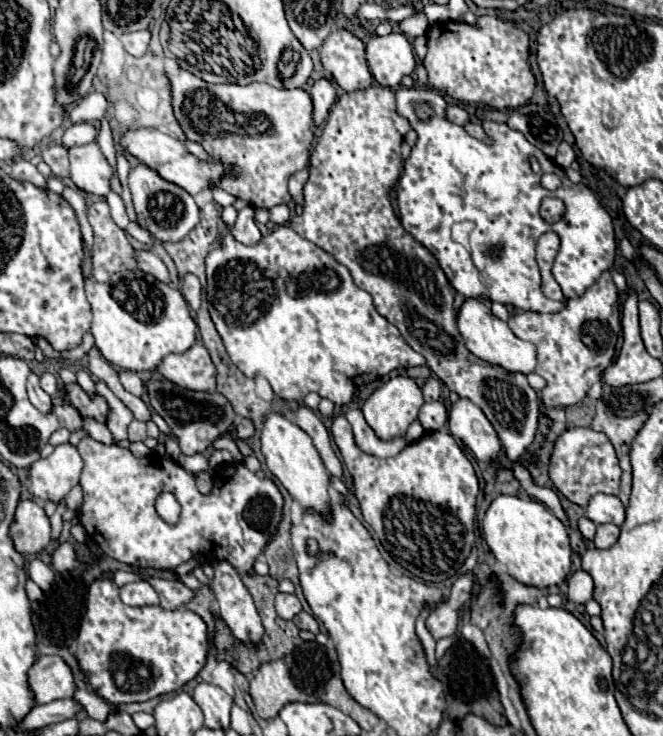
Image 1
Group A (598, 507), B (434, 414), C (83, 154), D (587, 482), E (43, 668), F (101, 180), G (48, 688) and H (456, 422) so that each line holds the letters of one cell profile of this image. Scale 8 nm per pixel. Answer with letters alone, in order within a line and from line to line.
A
B
C F
D
E G
H

